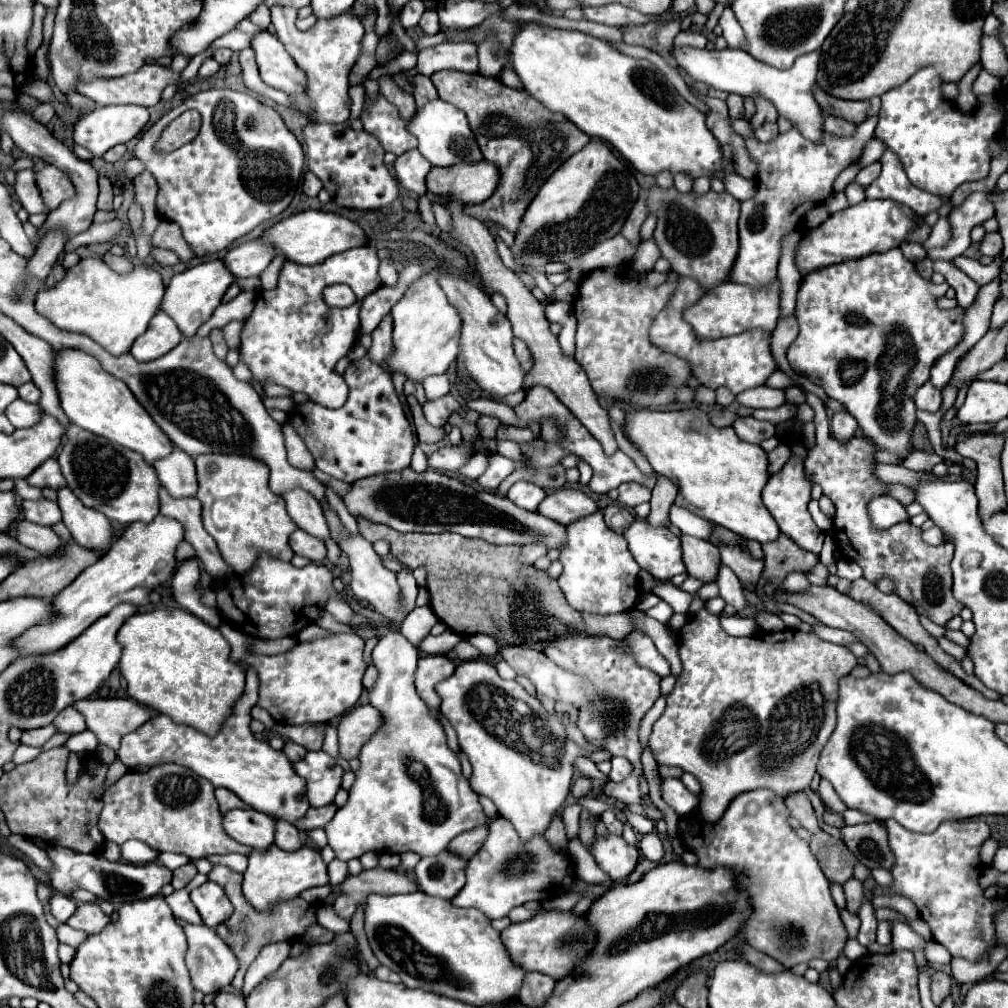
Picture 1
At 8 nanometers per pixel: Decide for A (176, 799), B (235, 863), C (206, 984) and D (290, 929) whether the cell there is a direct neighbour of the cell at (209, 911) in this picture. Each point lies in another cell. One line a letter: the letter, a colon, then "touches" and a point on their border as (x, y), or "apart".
A: apart
B: apart
C: touches (208, 926)
D: touches (228, 899)

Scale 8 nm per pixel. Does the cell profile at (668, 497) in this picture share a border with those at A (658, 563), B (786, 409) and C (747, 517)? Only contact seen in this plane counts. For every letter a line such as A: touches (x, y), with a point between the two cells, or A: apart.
A: touches (655, 526)
B: apart
C: touches (672, 483)

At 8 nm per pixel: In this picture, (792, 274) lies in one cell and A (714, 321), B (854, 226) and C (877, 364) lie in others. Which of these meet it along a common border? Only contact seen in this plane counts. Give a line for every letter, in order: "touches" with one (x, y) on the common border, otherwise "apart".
A: touches (780, 296)
B: touches (795, 257)
C: touches (796, 295)

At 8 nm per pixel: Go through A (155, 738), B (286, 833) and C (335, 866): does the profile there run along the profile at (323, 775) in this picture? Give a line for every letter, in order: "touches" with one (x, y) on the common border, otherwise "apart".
A: touches (304, 781)
B: apart
C: apart

